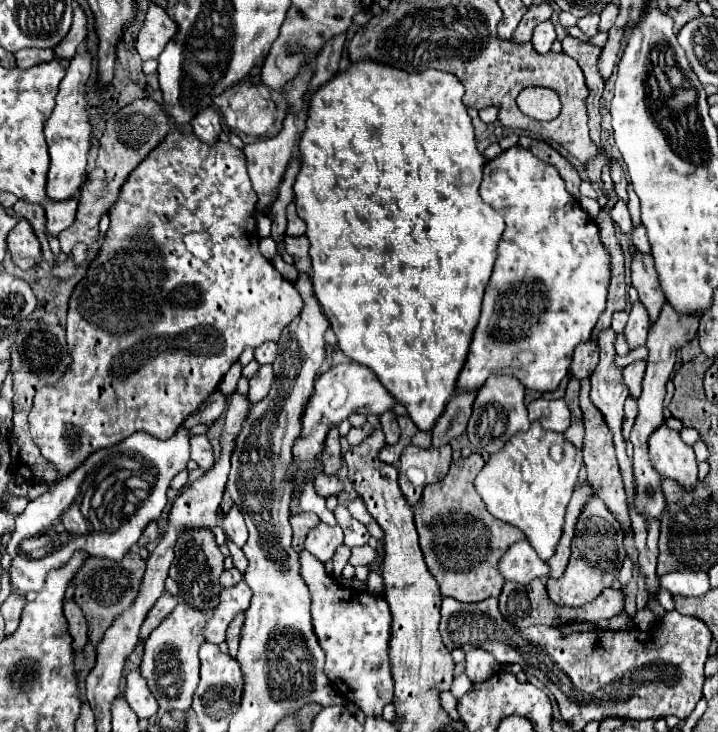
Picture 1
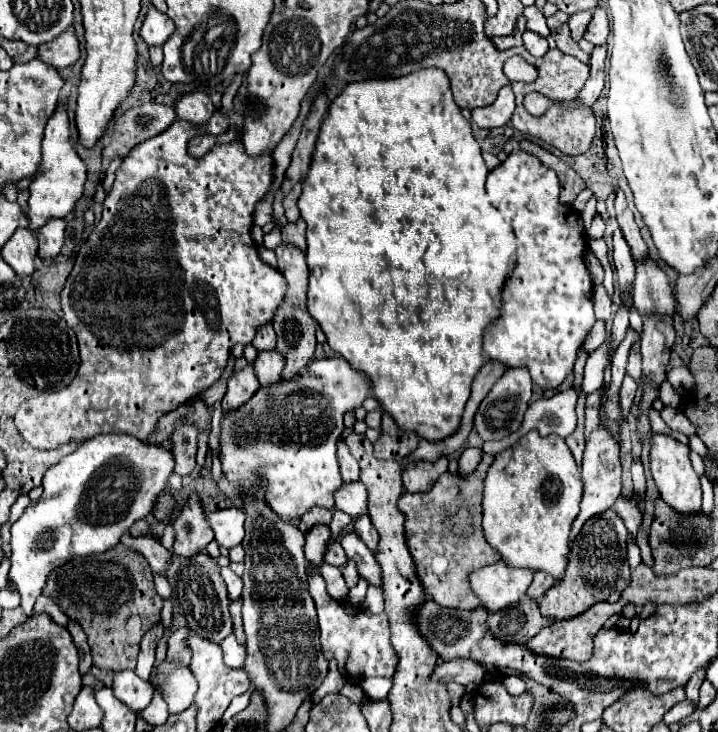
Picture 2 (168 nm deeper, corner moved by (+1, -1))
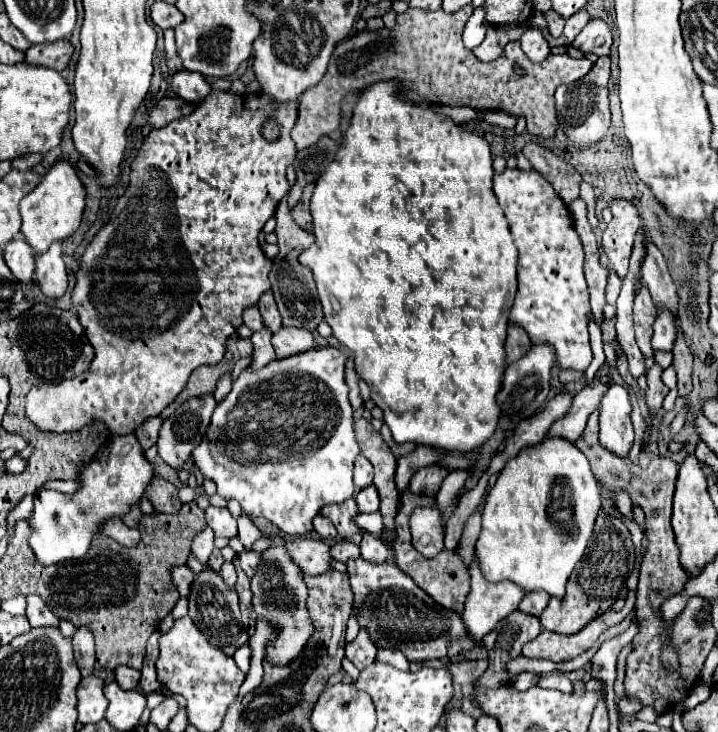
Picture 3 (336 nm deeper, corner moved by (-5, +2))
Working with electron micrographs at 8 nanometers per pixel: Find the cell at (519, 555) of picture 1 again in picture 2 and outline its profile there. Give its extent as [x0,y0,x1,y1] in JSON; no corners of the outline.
[471,560,533,612]

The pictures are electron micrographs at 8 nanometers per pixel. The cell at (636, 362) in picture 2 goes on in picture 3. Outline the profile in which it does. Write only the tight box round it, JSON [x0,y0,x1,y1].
[633,285,657,361]

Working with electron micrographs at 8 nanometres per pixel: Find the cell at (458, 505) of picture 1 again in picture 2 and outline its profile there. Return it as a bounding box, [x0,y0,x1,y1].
[399,454,501,610]

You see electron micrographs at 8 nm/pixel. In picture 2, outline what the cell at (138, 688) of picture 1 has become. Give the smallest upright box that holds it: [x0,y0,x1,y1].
[113,670,153,714]

